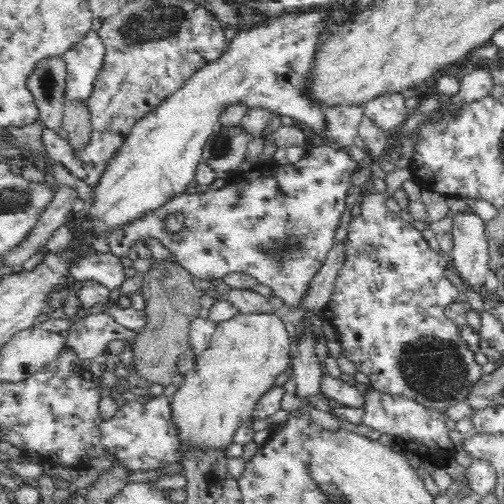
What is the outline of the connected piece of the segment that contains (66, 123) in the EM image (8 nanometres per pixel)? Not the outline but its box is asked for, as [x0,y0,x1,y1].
[63,102,92,152]

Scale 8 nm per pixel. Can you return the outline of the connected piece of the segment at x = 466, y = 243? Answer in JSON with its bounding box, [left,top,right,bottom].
[451,208,490,290]

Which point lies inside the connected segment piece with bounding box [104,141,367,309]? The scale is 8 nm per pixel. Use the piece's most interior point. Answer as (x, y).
(276, 223)

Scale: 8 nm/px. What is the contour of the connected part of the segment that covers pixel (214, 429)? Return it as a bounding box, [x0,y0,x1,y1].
[171,313,295,454]

